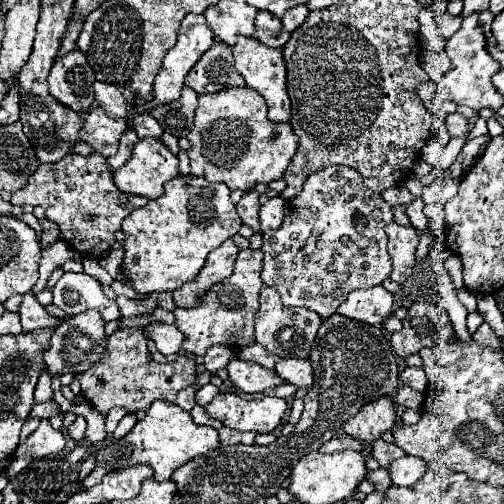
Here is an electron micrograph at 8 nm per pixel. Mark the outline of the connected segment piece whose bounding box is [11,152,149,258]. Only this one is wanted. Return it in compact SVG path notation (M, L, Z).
M71 152L55 164L41 164L29 182L11 196L11 204L15 206L41 206L45 216L59 226L61 238L67 242L67 246L93 258L111 250L123 218L147 202L149 200L145 196L119 192L111 180L111 166L97 152L89 156Z

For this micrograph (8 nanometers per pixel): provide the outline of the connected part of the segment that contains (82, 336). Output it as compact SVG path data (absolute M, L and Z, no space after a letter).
M87 310L77 316L67 316L51 336L51 346L43 354L43 362L51 374L65 374L65 372L85 372L93 362L97 362L105 350L107 336L105 336L105 322L101 314L95 310Z

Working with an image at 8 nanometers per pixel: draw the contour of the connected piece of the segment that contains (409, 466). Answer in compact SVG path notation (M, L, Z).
M403 456L391 462L389 472L395 486L411 486L425 474L425 468L427 468L427 462L423 462L421 458Z

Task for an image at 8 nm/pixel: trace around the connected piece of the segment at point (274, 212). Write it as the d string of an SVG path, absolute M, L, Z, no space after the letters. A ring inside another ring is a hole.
M283 196L269 198L269 200L267 200L267 202L261 206L261 212L259 212L259 220L261 220L261 232L271 230L271 228L279 228L279 226L281 226L281 218L283 218L283 206L285 206Z

